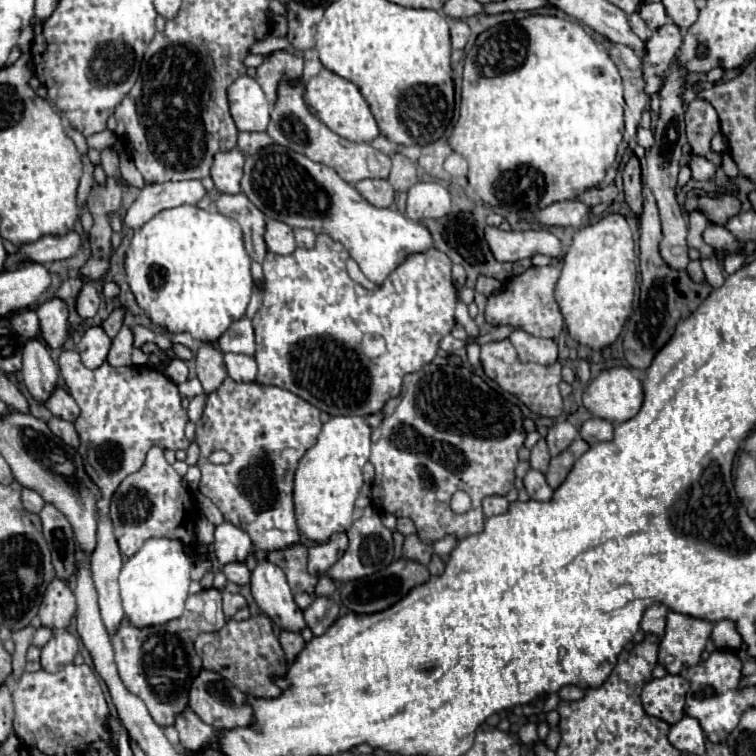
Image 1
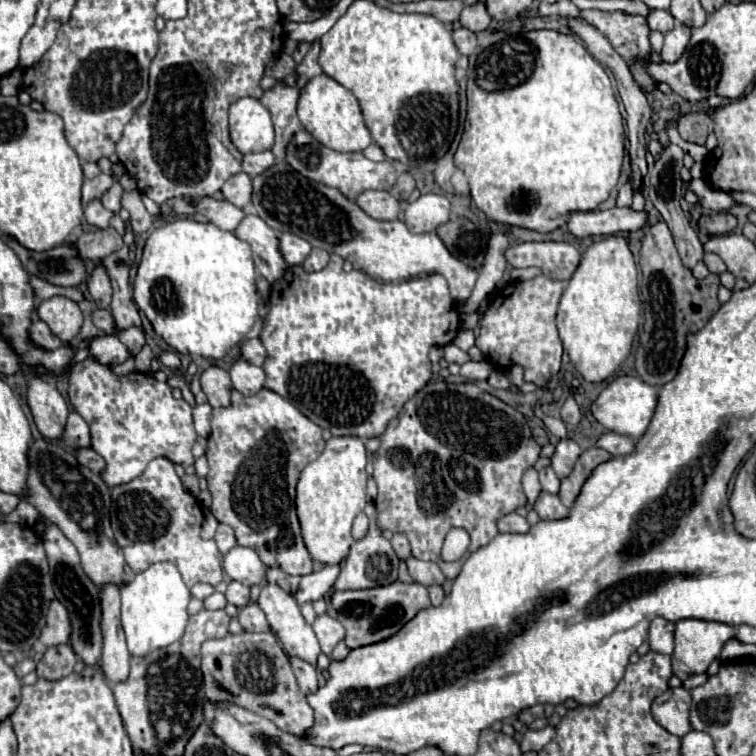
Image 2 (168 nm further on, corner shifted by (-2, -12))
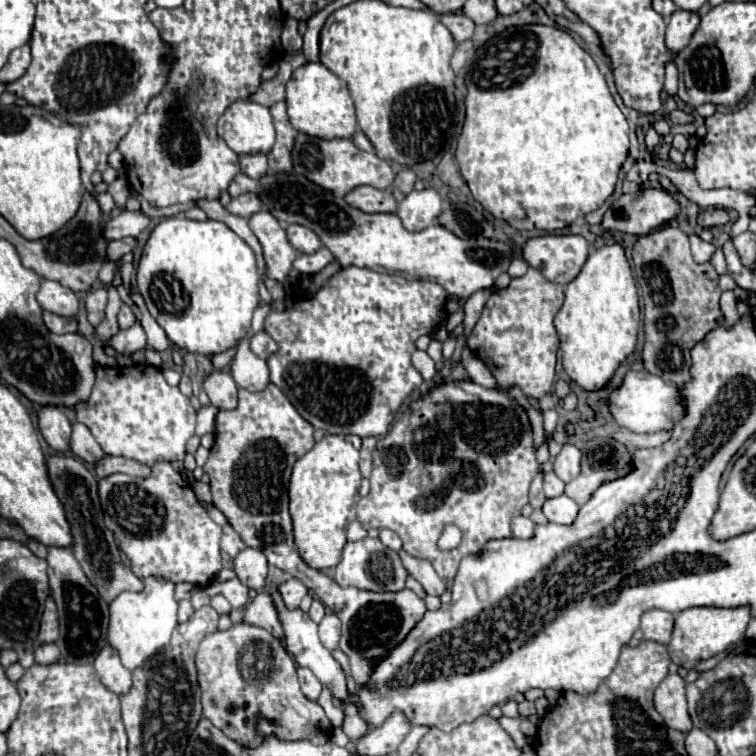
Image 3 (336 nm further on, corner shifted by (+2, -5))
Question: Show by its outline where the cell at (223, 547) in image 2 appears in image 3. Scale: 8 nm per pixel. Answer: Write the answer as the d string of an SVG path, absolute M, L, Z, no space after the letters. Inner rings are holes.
M226 525L226 527L224 527L224 535L222 535L222 539L220 539L220 547L222 547L230 557L236 557L246 545L242 543L240 535L238 535L230 525Z

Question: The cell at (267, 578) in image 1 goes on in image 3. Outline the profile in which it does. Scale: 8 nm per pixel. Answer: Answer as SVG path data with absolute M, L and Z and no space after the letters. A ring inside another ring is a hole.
M276 595L276 609L280 613L280 621L284 625L284 633L286 633L286 649L288 653L296 659L296 663L300 667L308 667L322 685L326 685L326 689L332 693L332 697L338 703L352 703L356 707L362 707L358 693L350 693L348 685L346 685L346 673L340 667L340 663L332 657L332 653L328 649L324 649L324 645L318 639L318 625L308 617L308 613L304 613L302 609L286 609L286 605L278 599Z

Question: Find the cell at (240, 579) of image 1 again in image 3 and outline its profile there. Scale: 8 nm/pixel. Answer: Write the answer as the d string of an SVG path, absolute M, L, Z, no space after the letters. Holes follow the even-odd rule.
M230 579L226 583L218 583L218 581L212 581L208 587L206 587L208 595L216 595L216 593L222 593L230 605L234 609L242 609L246 603L248 603L248 587L242 585L238 579Z

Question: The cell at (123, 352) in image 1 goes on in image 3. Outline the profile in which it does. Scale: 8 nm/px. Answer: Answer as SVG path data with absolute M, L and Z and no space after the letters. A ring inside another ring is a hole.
M122 305L120 313L118 313L118 323L120 323L120 329L128 329L132 327L136 321L136 315L132 313L132 309L128 305Z

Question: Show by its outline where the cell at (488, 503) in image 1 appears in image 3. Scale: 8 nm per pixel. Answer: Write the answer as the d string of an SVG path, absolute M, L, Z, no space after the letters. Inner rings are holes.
M522 515L512 521L512 533L518 539L532 539L534 537L534 527L536 525L528 517L522 517Z

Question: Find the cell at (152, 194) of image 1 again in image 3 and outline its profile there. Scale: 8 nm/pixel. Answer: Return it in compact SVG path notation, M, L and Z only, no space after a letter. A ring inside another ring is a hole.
M244 193L240 197L234 197L226 209L230 213L234 213L234 215L240 215L240 217L248 219L254 213L258 213L260 207L262 207L262 201L260 201L260 197L256 193Z

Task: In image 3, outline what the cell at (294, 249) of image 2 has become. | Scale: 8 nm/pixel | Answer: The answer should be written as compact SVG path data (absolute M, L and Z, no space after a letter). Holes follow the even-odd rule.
M288 225L286 233L288 233L288 239L292 241L292 245L296 245L296 249L300 253L314 253L322 247L320 237L304 225Z

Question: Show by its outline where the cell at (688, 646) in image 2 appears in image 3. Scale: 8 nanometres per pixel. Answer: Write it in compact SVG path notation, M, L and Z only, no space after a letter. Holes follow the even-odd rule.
M750 605L730 607L730 609L722 609L722 607L692 607L692 609L684 609L676 617L672 641L668 643L670 659L676 665L692 669L698 661L710 659L710 657L726 651L728 647L736 645L738 641L742 641L750 619L752 619Z

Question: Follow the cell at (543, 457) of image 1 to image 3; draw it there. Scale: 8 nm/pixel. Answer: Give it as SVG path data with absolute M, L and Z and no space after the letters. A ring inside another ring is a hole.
M544 473L544 495L548 499L564 493L564 483L556 477L556 473Z

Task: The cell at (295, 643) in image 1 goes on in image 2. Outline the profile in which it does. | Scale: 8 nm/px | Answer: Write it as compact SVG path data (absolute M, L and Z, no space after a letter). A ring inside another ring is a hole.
M296 656L290 658L290 664L292 664L292 670L294 670L294 676L298 680L300 690L304 694L316 692L316 688L318 688L318 672L316 672L316 668L310 662L306 662L302 658L296 658Z

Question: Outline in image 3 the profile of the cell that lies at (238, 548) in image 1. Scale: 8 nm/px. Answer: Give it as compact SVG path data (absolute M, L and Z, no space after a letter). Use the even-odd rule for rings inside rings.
M246 547L244 551L240 551L234 557L234 571L238 575L238 579L250 587L260 591L262 587L266 587L266 577L268 577L268 565L266 565L266 557L260 549L252 549Z

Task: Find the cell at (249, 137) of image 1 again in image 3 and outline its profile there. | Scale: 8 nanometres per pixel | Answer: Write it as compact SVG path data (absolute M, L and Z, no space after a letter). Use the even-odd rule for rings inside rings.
M258 153L258 155L240 155L240 167L242 167L244 175L258 181L260 177L264 177L268 173L268 159L262 153Z

